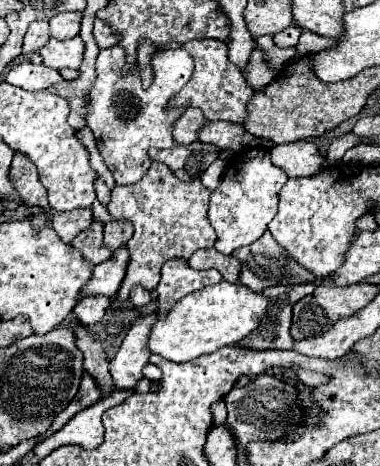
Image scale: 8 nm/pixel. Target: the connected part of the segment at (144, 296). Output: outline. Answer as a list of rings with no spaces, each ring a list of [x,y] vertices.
[[[141,285],[133,287],[133,291],[129,293],[129,303],[131,303],[133,307],[143,307],[143,305],[147,305],[149,301],[151,301],[151,293],[149,293],[147,289],[143,289]]]

